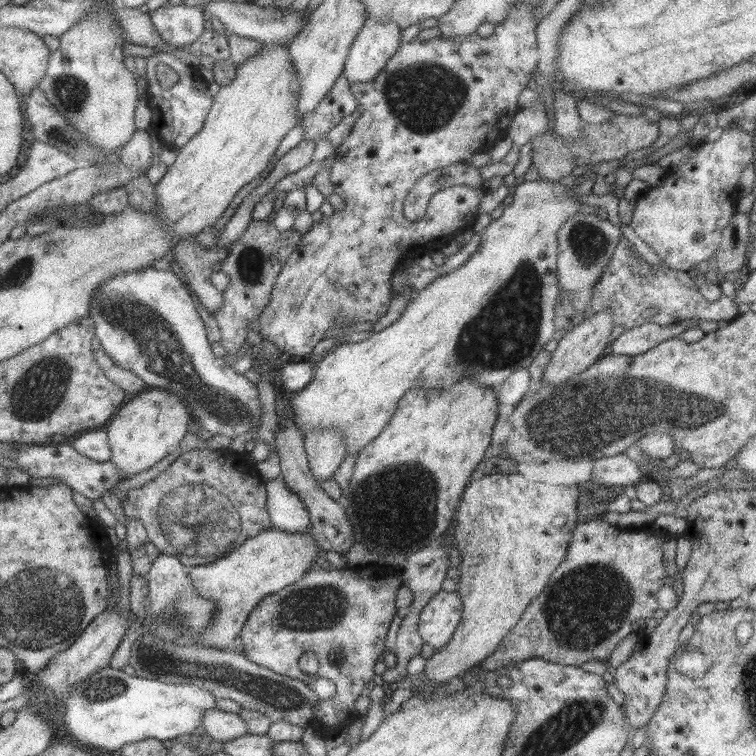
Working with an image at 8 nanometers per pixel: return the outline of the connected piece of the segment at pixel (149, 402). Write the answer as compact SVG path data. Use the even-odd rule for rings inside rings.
M149 387L142 394L129 397L105 427L112 451L110 461L116 464L125 478L152 468L162 458L176 451L184 436L190 434L187 426L192 418L191 410L180 396L162 389Z

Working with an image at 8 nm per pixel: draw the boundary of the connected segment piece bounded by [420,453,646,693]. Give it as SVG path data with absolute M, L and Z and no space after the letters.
M622 453L593 459L590 478L573 485L548 485L542 481L529 481L519 472L510 475L484 474L480 481L470 482L462 494L464 502L460 502L457 508L451 539L452 547L457 548L462 557L460 565L457 566L460 576L455 579L458 584L455 592L463 604L462 620L450 642L444 648L436 650L426 661L422 673L428 677L430 686L420 692L438 692L447 680L468 672L472 666L480 664L500 646L502 639L521 619L530 601L543 591L550 575L565 561L573 530L576 528L576 508L580 498L585 498L590 485L636 486L644 474L646 472L637 462Z

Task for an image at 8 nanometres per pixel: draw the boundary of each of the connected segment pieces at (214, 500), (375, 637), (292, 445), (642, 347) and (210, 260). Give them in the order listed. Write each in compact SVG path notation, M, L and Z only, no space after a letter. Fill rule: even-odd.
M191 449L184 451L166 470L161 472L153 480L144 482L140 488L131 488L126 491L126 500L121 501L125 519L139 518L140 522L146 527L147 537L150 543L156 546L162 554L170 554L177 556L187 567L200 566L214 562L216 559L225 557L230 551L238 549L248 538L258 536L260 531L269 529L273 526L267 511L267 490L265 480L259 475L256 466L252 461L248 460L246 453L232 452L229 449Z
M316 562L311 565L306 572L305 576L303 576L298 582L294 584L289 584L285 586L282 590L275 592L274 594L265 596L259 603L256 608L250 613L244 628L241 630L242 634L242 642L243 642L243 652L244 654L252 661L258 664L258 666L262 666L264 668L270 669L271 671L280 673L282 676L289 676L290 678L294 678L296 680L301 680L308 685L312 685L316 679L328 678L328 680L332 680L334 684L337 686L336 694L331 699L320 700L316 707L314 707L314 716L315 720L320 720L322 724L326 724L326 726L342 726L348 725L351 721L362 718L362 715L356 710L354 704L356 704L356 700L360 698L362 694L362 688L367 683L372 682L376 673L374 673L374 665L378 662L378 658L382 656L385 647L384 641L386 638L386 633L389 628L391 628L390 623L392 622L392 618L395 614L397 614L400 610L396 606L396 593L397 590L400 589L400 584L402 584L402 580L400 580L400 575L398 570L380 572L380 570L374 570L374 568L370 568L370 574L366 572L366 570L362 570L362 572L358 572L354 570L350 566L343 566L341 568L333 567L324 568L317 565ZM308 650L312 650L314 654L318 656L319 660L319 669L316 674L305 673L300 669L298 665L298 660L300 660L300 656L304 654L304 652L308 652Z
M287 417L286 425L282 425L282 430L276 433L276 446L281 462L281 474L287 482L288 488L300 495L304 501L312 526L310 533L319 550L328 552L329 550L346 555L348 549L355 544L352 524L348 520L344 502L335 501L320 488L317 480L313 477L309 460L305 449L305 434L302 429L295 426L294 421Z
M690 318L690 320L682 320L674 322L668 326L658 326L655 323L645 323L636 328L625 330L625 332L614 340L610 350L614 354L627 354L628 356L638 356L644 354L660 342L677 338L682 332L687 331L692 327L694 321L698 320L700 327L700 319Z
M197 235L181 238L171 248L169 259L178 262L182 269L181 280L194 291L202 305L211 313L220 310L224 297L211 282L212 267L228 256L225 248L214 243L210 248L199 245Z

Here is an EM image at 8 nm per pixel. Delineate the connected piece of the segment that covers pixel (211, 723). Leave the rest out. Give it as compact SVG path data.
M216 707L206 709L199 725L204 728L202 732L213 736L215 741L236 740L242 738L244 733L248 733L245 722L238 713L227 712Z

